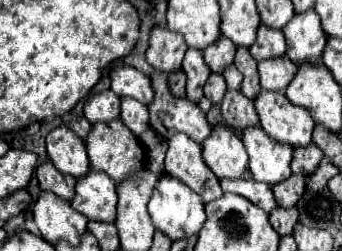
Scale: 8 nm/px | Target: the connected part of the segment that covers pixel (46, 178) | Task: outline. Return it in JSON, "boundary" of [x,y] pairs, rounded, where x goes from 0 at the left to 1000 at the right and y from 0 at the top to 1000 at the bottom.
{"boundary":[[[149,645],[120,653],[108,669],[108,717],[114,717],[120,757],[155,765],[155,773],[167,773],[173,789],[184,789],[196,805],[213,797],[213,765],[219,765],[219,725],[225,717],[213,701],[178,693]]]}

